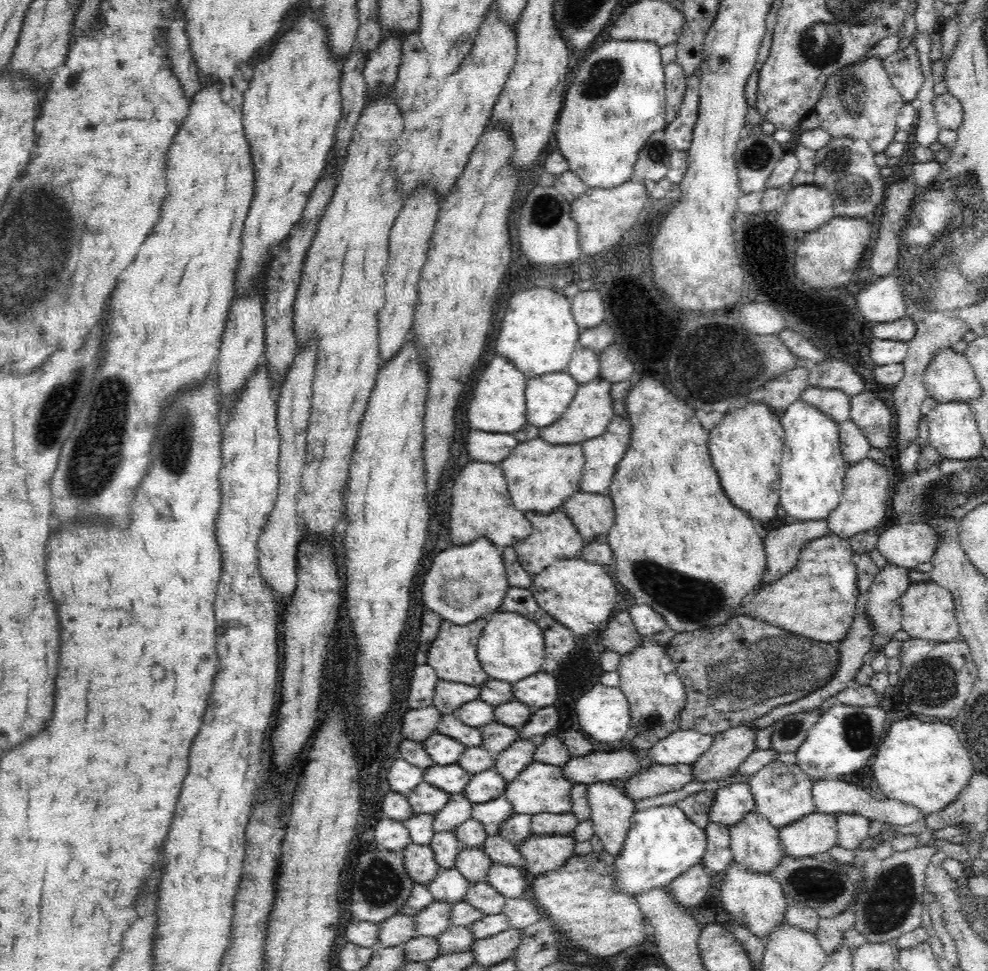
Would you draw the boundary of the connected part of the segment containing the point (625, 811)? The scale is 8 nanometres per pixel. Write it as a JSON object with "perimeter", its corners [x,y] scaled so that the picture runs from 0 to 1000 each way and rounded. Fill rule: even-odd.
{"perimeter":[[[617,804],[594,807],[594,823],[597,830],[596,844],[599,846],[602,861],[610,868],[612,877],[624,885],[632,873],[632,865],[638,854],[638,844],[644,836],[643,825],[638,824]]]}

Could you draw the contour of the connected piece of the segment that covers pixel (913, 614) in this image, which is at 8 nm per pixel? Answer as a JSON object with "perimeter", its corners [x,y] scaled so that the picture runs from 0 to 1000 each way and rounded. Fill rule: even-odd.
{"perimeter":[[[943,597],[924,599],[912,614],[910,624],[913,631],[912,649],[917,650],[922,658],[961,662],[972,657],[965,611],[948,599]]]}

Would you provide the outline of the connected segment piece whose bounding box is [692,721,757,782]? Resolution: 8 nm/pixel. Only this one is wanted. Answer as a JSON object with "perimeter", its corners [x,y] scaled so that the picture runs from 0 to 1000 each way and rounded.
{"perimeter":[[[757,744],[722,757],[721,766],[700,787],[704,805],[723,805],[744,797],[747,788],[766,770],[766,750]]]}

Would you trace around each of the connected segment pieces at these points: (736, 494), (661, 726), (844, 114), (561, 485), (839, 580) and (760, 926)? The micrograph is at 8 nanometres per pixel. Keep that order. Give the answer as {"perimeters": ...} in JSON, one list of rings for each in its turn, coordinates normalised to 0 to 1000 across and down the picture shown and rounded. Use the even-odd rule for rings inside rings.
{"perimeters":[[[[757,413],[754,419],[737,424],[718,445],[718,464],[723,482],[727,488],[732,507],[739,514],[740,521],[747,522],[752,529],[766,533],[772,542],[777,542],[785,533],[790,498],[790,472],[794,469],[793,439],[788,428],[773,414]]],[[[650,656],[647,666],[640,674],[628,679],[627,709],[633,714],[638,726],[638,752],[634,762],[643,772],[660,772],[666,764],[687,751],[687,737],[693,728],[693,705],[685,695],[682,681],[660,656]]],[[[883,58],[840,78],[824,113],[830,132],[845,143],[874,144],[886,158],[890,158],[905,145],[909,134],[908,119],[915,106],[912,97],[903,89],[892,61]]],[[[546,449],[525,455],[524,461],[506,478],[514,494],[514,506],[520,523],[531,527],[557,529],[572,518],[582,507],[587,506],[592,467],[585,457],[557,457]]],[[[846,551],[816,559],[800,589],[772,604],[765,612],[755,614],[751,632],[829,662],[844,663],[856,658],[865,635],[869,611],[864,571],[858,555]]],[[[765,834],[757,836],[745,851],[738,853],[743,888],[731,904],[729,927],[743,949],[774,970],[795,950],[798,930],[791,912],[779,901],[794,884],[794,876],[788,868],[788,854]]]]}

